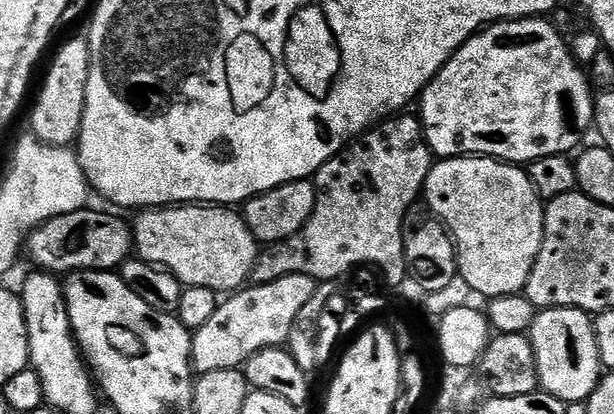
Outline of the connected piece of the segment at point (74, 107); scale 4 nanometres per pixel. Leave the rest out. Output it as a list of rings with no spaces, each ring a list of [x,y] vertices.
[[[87,36],[72,37],[56,54],[53,52],[52,66],[48,69],[48,74],[44,77],[44,86],[40,89],[40,94],[36,97],[36,106],[32,109],[32,129],[31,136],[39,138],[40,141],[48,145],[71,146],[80,136],[82,127],[82,115],[86,107],[86,83],[90,75],[92,66],[92,47],[88,44]]]

